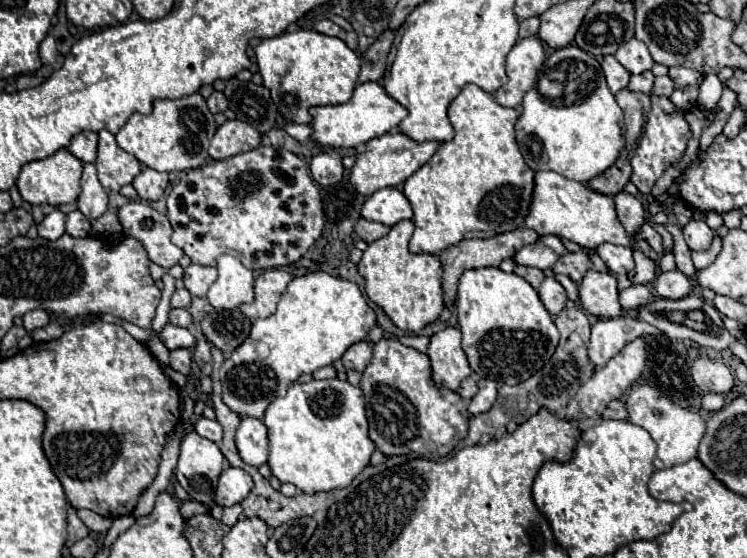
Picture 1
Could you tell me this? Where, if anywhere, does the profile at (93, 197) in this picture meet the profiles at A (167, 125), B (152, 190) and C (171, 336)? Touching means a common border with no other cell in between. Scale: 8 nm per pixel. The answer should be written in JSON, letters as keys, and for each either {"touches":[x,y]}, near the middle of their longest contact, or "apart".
{"A":"apart","B":"apart","C":"apart"}

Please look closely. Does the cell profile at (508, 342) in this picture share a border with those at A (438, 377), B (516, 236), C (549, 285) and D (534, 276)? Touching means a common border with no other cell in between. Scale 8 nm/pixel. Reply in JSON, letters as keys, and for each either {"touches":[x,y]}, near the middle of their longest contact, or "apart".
{"A":{"touches":[464,351]},"B":{"touches":[471,269]},"C":{"touches":[543,303]},"D":{"touches":[525,280]}}

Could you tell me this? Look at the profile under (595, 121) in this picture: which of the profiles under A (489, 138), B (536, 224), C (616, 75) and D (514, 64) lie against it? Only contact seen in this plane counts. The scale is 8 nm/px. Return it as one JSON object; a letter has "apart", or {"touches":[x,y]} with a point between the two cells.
{"A":{"touches":[517,145]},"B":{"touches":[560,175]},"C":{"touches":[605,78]},"D":{"touches":[525,93]}}

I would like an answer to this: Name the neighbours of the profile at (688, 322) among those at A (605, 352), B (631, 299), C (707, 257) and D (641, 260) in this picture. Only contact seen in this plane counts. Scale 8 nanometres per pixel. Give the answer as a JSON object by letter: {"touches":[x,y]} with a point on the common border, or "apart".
{"A":{"touches":[651,324]},"B":{"touches":[645,305]},"C":"apart","D":"apart"}

